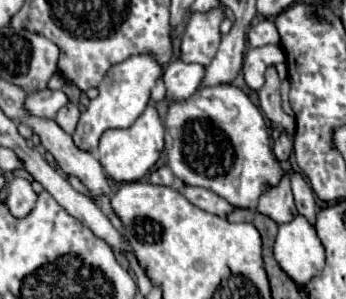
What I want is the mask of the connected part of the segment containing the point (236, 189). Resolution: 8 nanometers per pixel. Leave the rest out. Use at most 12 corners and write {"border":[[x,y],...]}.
{"border":[[233,84],[169,102],[177,178],[257,208],[283,178]]}

